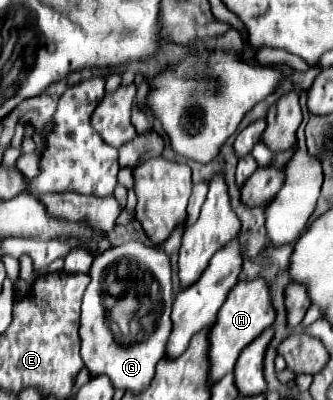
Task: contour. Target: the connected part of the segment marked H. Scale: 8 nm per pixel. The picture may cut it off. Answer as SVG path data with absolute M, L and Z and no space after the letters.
M263 279L239 281L227 295L217 313L217 321L209 329L209 383L219 381L233 371L235 361L245 345L261 335L273 323L273 307L269 303L269 285Z

